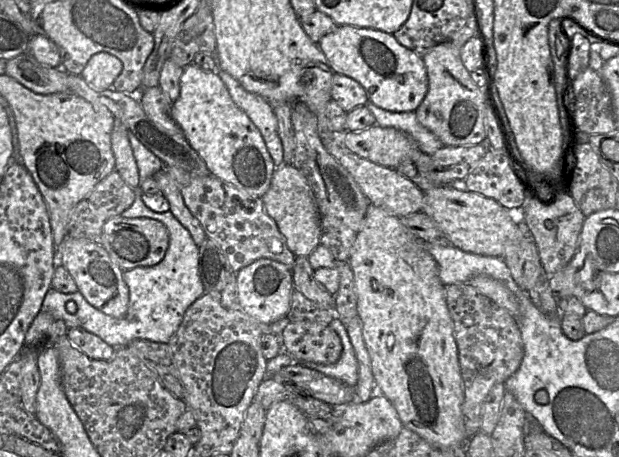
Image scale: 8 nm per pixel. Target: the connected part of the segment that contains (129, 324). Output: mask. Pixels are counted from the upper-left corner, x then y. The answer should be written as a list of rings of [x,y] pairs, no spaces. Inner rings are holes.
[[[138,191],[133,204],[121,216],[158,220],[165,225],[169,234],[169,247],[160,263],[151,267],[124,270],[123,279],[129,290],[126,315],[122,318],[109,316],[87,302],[79,291],[62,293],[53,287],[45,295],[42,310],[50,313],[54,320],[63,320],[68,328],[82,327],[115,348],[127,346],[136,339],[169,343],[180,326],[186,310],[206,292],[199,275],[199,246],[170,211],[163,213],[152,211],[143,203]],[[69,301],[76,303],[75,313],[67,311],[66,304]]]

